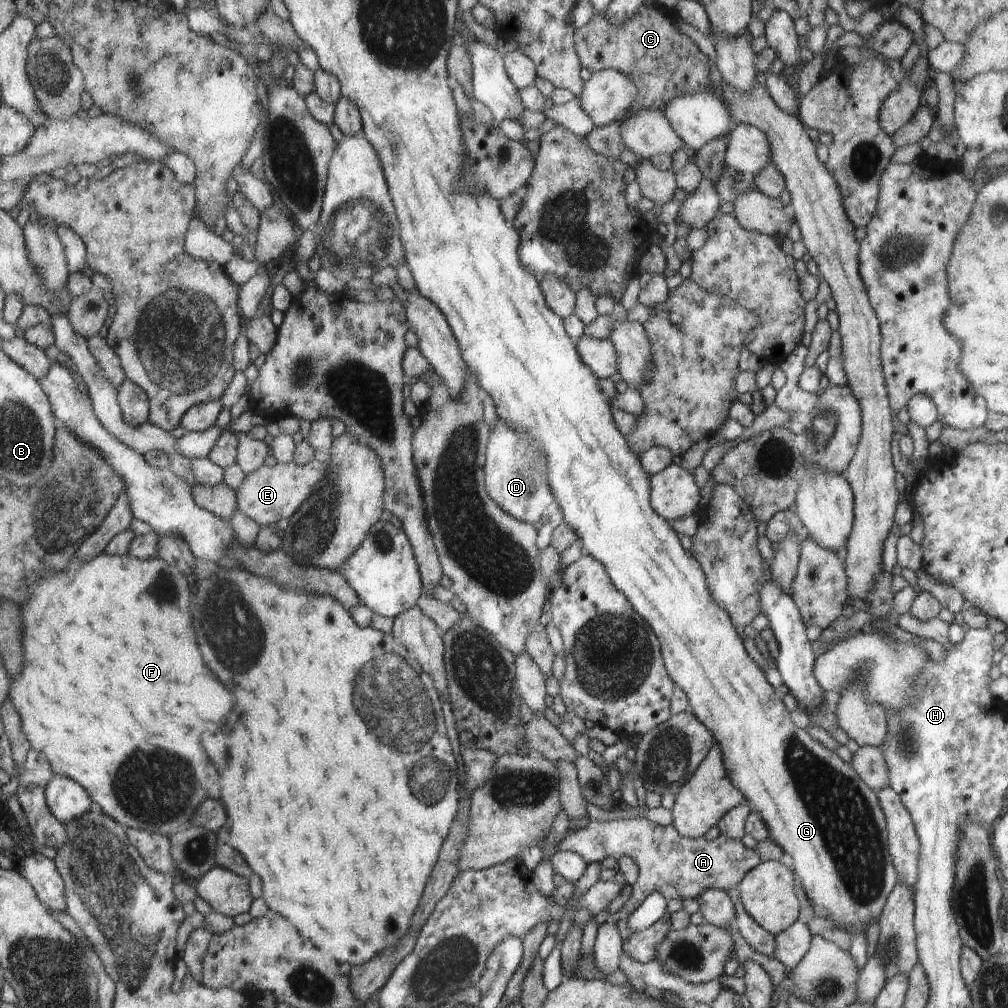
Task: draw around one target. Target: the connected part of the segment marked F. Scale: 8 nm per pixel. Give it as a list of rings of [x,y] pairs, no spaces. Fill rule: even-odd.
[[[106,552],[99,554],[91,561],[75,559],[74,564],[68,570],[42,576],[36,582],[38,586],[32,588],[28,606],[24,604],[22,608],[24,624],[26,624],[24,626],[26,666],[20,678],[16,677],[16,680],[13,678],[14,683],[11,690],[11,700],[18,712],[21,712],[23,727],[33,748],[48,755],[56,774],[73,778],[83,784],[92,795],[94,802],[99,804],[100,810],[114,817],[125,827],[151,830],[154,834],[162,833],[169,838],[193,824],[200,806],[208,798],[210,756],[202,746],[202,734],[208,730],[214,730],[214,732],[220,730],[234,706],[232,692],[220,682],[218,674],[204,662],[202,652],[200,652],[198,634],[196,634],[196,619],[192,615],[192,594],[194,595],[194,592],[198,590],[198,582],[200,579],[197,581],[191,579],[179,566],[168,564],[162,557],[142,559],[134,555],[111,555]],[[132,728],[134,728],[134,734],[138,736],[134,746],[132,746]],[[116,754],[118,754],[118,792],[116,792]]]

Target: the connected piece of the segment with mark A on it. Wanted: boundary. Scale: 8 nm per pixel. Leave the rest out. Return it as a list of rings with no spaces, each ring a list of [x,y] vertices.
[[[646,817],[610,822],[582,819],[580,824],[570,825],[561,843],[557,844],[558,851],[572,851],[588,865],[591,862],[601,863],[608,856],[614,860],[628,856],[638,865],[638,878],[633,884],[632,893],[611,919],[621,936],[623,952],[641,963],[649,963],[656,958],[659,946],[672,929],[664,928],[670,918],[670,914],[664,914],[662,920],[656,921],[644,932],[632,934],[628,930],[628,916],[644,902],[645,898],[652,893],[658,893],[668,901],[671,898],[697,899],[706,889],[720,889],[733,893],[734,886],[761,861],[757,850],[747,848],[740,839],[726,838],[722,834],[714,840],[706,839],[705,836],[691,839],[681,835],[672,825],[658,825]]]

